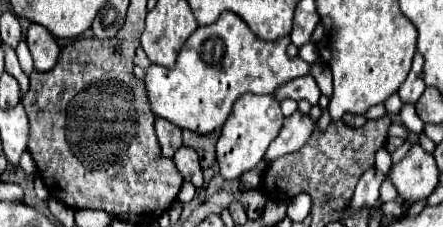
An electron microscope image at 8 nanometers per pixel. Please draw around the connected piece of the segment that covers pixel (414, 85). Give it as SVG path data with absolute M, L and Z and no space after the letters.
M417 52L415 58L413 58L413 66L411 66L411 72L407 76L407 80L401 84L399 88L399 96L401 96L401 102L403 104L415 104L423 90L425 90L425 84L423 84L423 56Z

